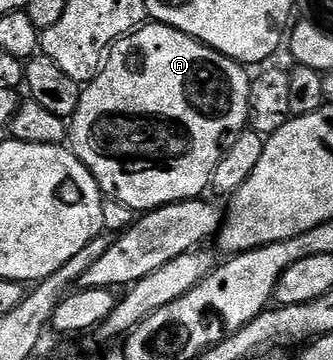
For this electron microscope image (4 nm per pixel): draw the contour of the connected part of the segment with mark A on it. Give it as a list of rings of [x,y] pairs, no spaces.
[[[144,24],[134,33],[120,37],[106,54],[103,68],[100,69],[97,76],[92,81],[86,82],[85,88],[79,94],[77,111],[69,118],[69,148],[77,155],[77,159],[81,159],[81,163],[85,163],[85,167],[99,184],[104,198],[117,203],[125,203],[125,207],[135,210],[136,214],[146,215],[166,205],[175,205],[179,201],[194,201],[202,198],[206,194],[203,192],[211,189],[213,171],[217,171],[217,167],[229,151],[229,147],[233,147],[233,143],[237,143],[239,136],[248,128],[252,78],[247,77],[247,73],[248,70],[238,61],[221,55],[216,49],[210,49],[196,37],[185,35],[168,25]]]

